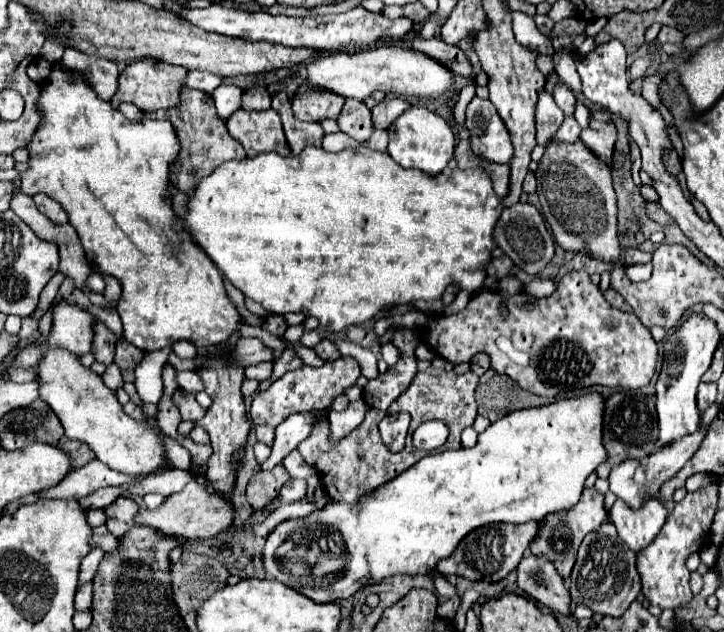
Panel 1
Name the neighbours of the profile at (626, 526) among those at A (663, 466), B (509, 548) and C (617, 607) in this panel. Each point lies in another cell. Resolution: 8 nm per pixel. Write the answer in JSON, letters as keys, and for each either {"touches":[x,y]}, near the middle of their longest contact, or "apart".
{"A":{"touches":[636,508]},"B":"apart","C":{"touches":[620,537]}}

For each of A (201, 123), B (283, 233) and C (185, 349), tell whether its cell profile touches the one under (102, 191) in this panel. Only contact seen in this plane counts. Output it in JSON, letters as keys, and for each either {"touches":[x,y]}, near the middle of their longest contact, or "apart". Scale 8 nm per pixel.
{"A":{"touches":[158,119]},"B":{"touches":[201,248]},"C":{"touches":[185,340]}}

